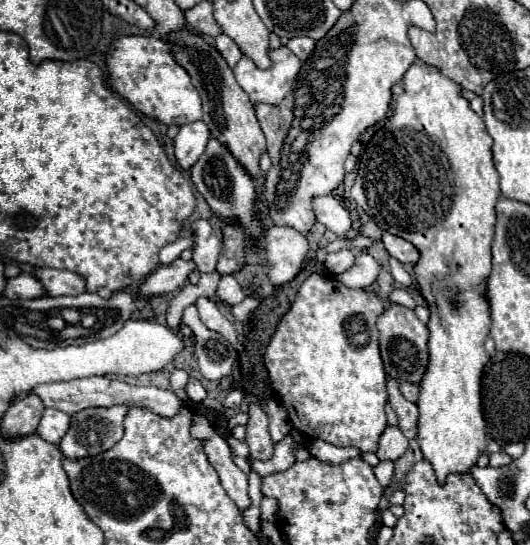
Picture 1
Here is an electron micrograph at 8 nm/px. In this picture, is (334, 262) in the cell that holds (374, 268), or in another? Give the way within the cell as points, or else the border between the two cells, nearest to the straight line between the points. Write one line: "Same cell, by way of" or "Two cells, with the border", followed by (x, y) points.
Two cells, with the border (335, 277), (336, 275), (344, 273), (344, 271), (347, 271), (350, 267), (352, 267), (352, 265), (355, 263), (355, 255)

